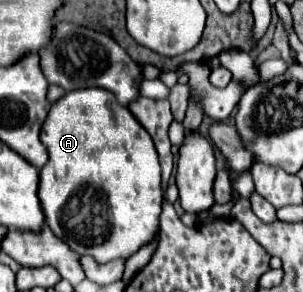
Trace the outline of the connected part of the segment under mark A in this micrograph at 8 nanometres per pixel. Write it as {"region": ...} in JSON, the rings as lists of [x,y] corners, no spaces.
{"region":[[[81,89],[67,93],[51,105],[41,129],[41,143],[47,149],[47,163],[39,171],[39,201],[45,223],[55,237],[65,241],[79,257],[91,255],[97,263],[129,259],[159,233],[161,215],[161,165],[149,133],[129,113],[127,107],[113,101],[105,89]]]}

